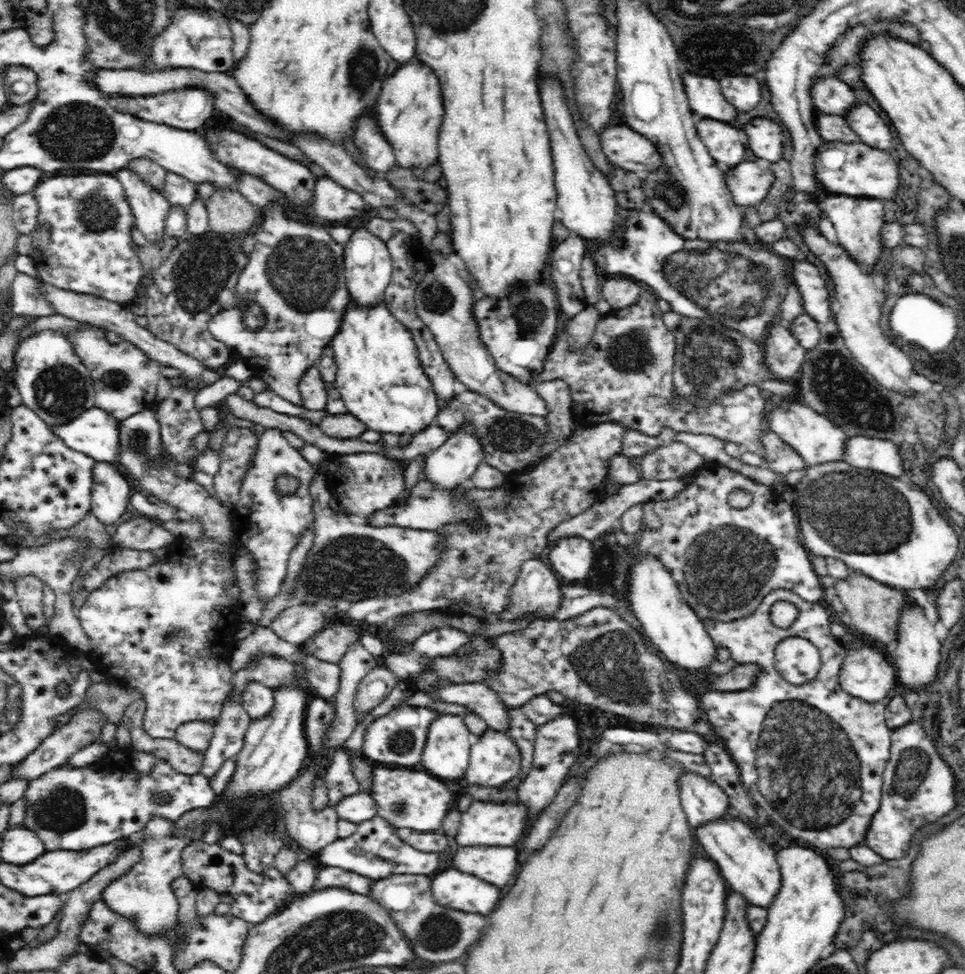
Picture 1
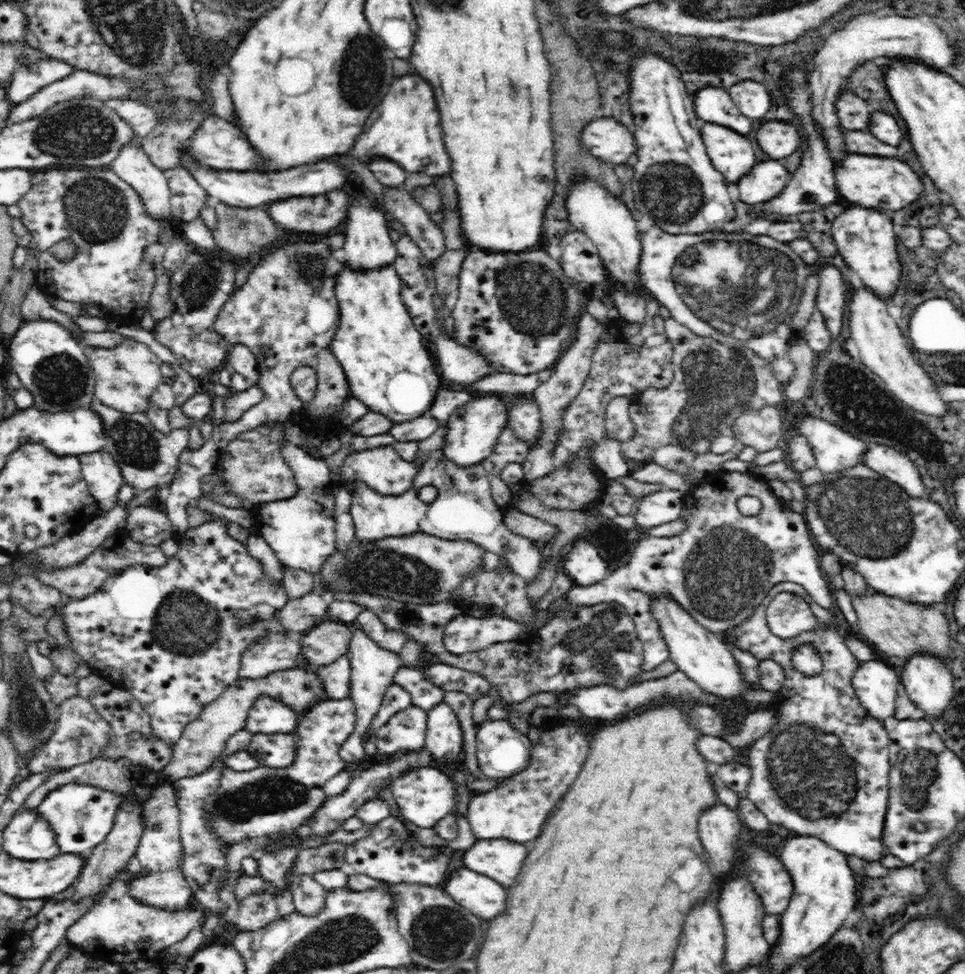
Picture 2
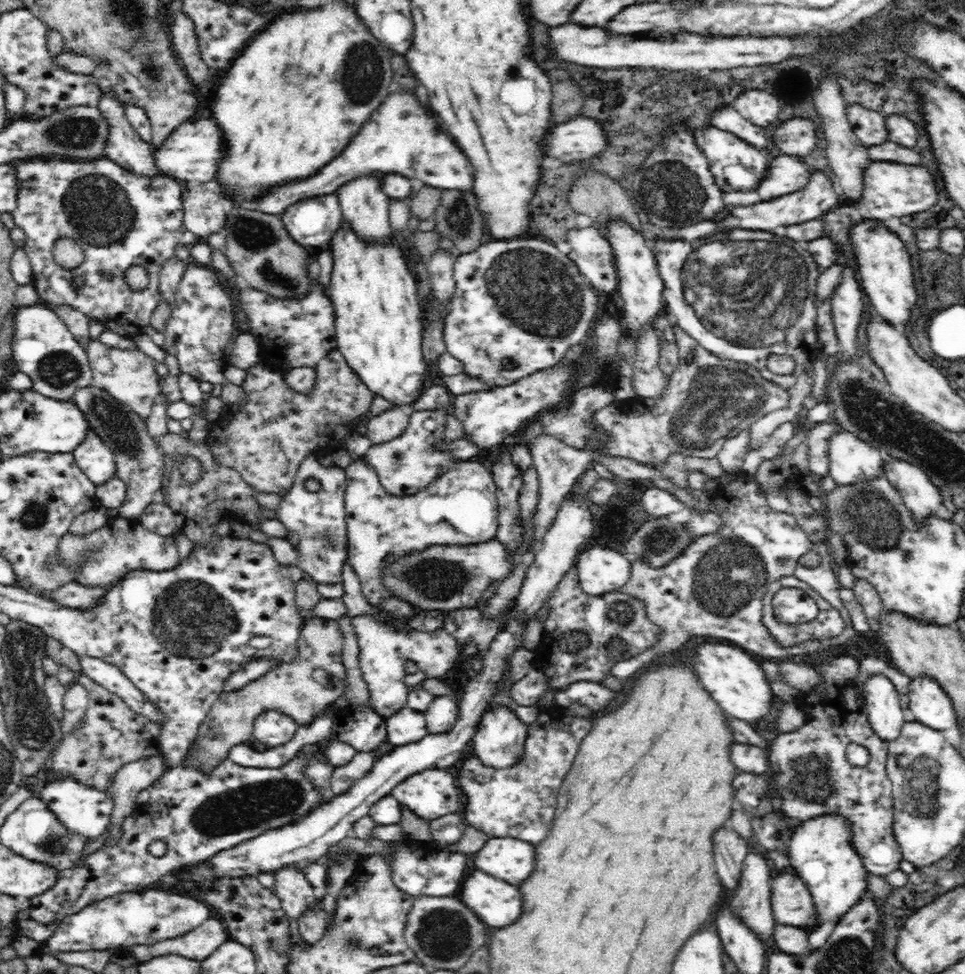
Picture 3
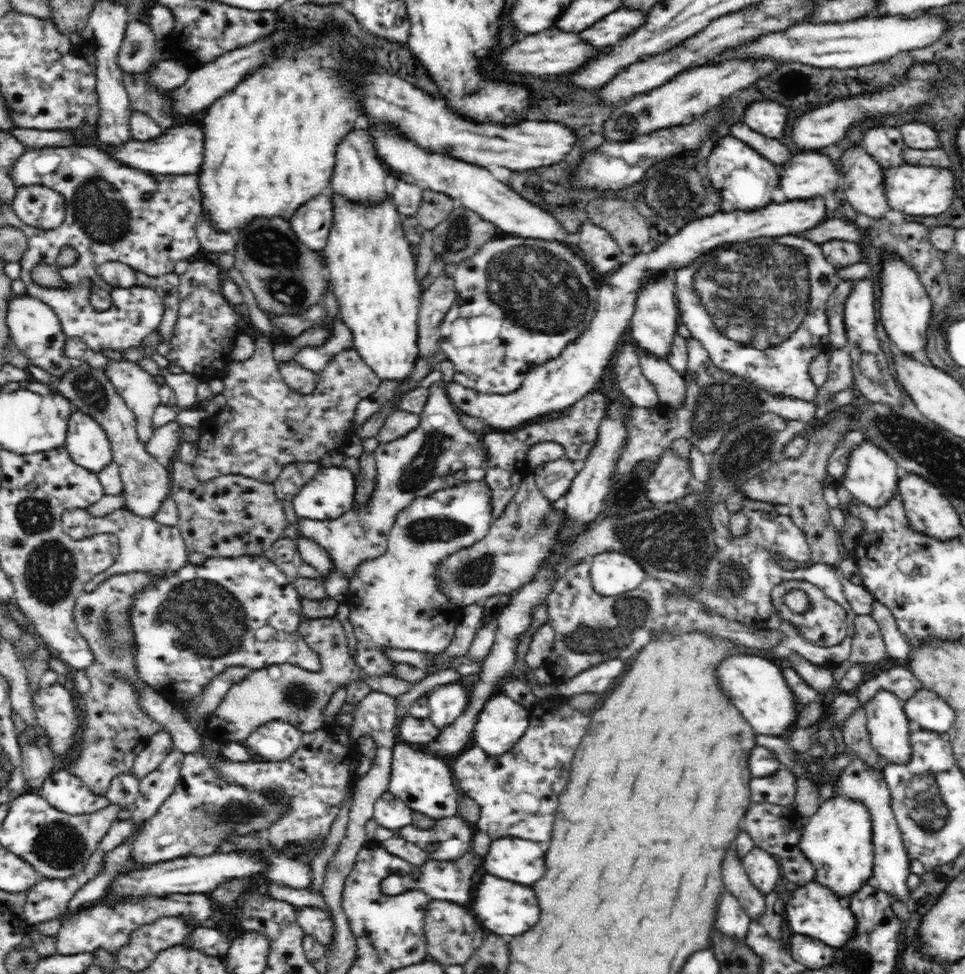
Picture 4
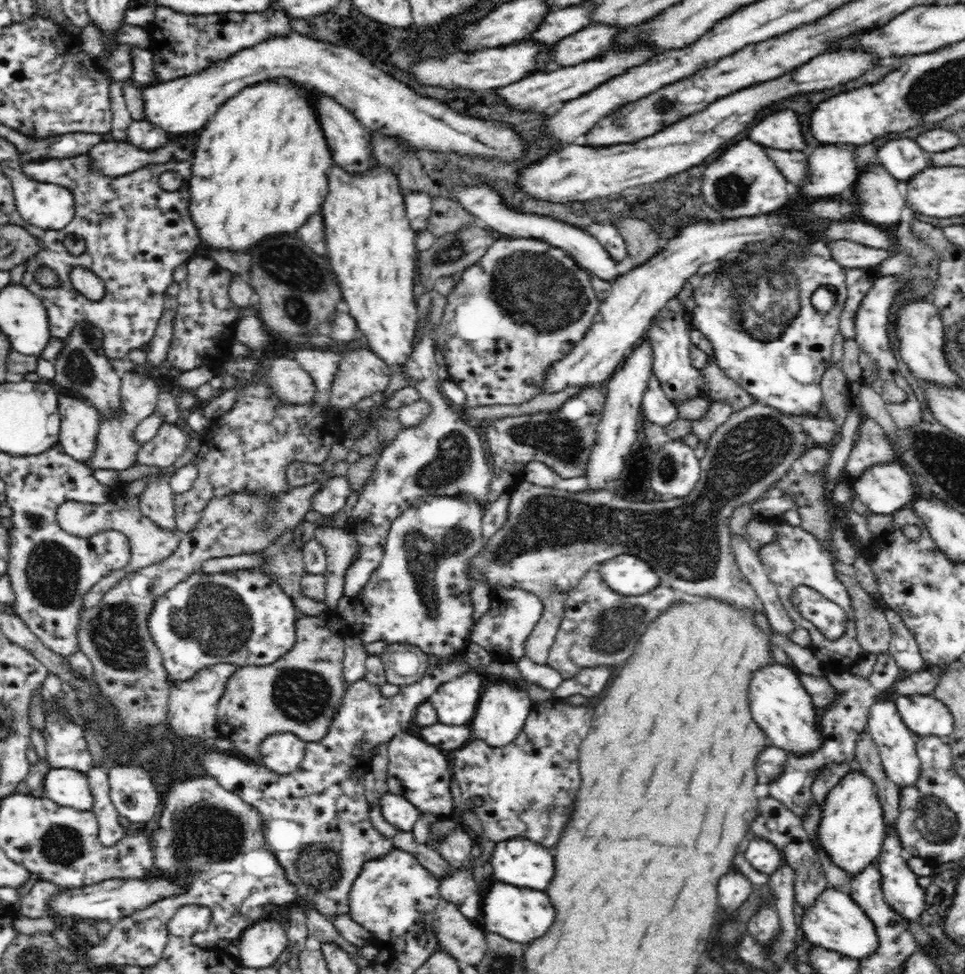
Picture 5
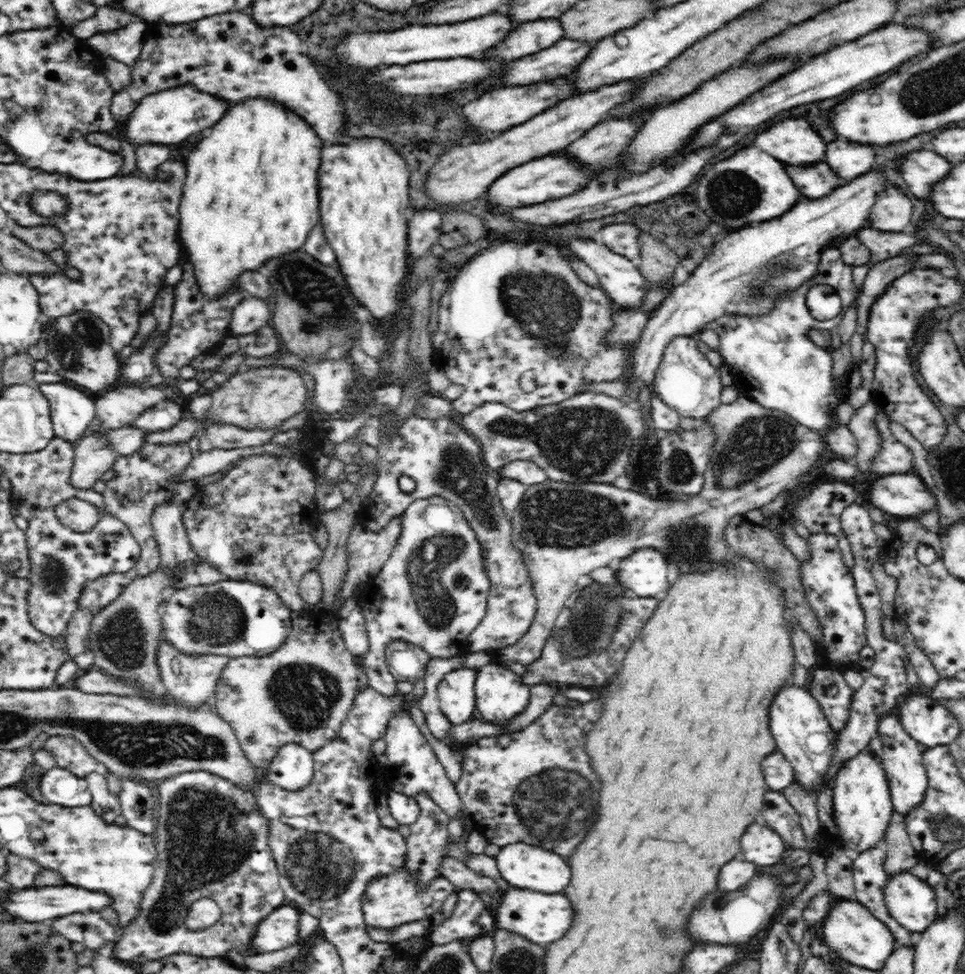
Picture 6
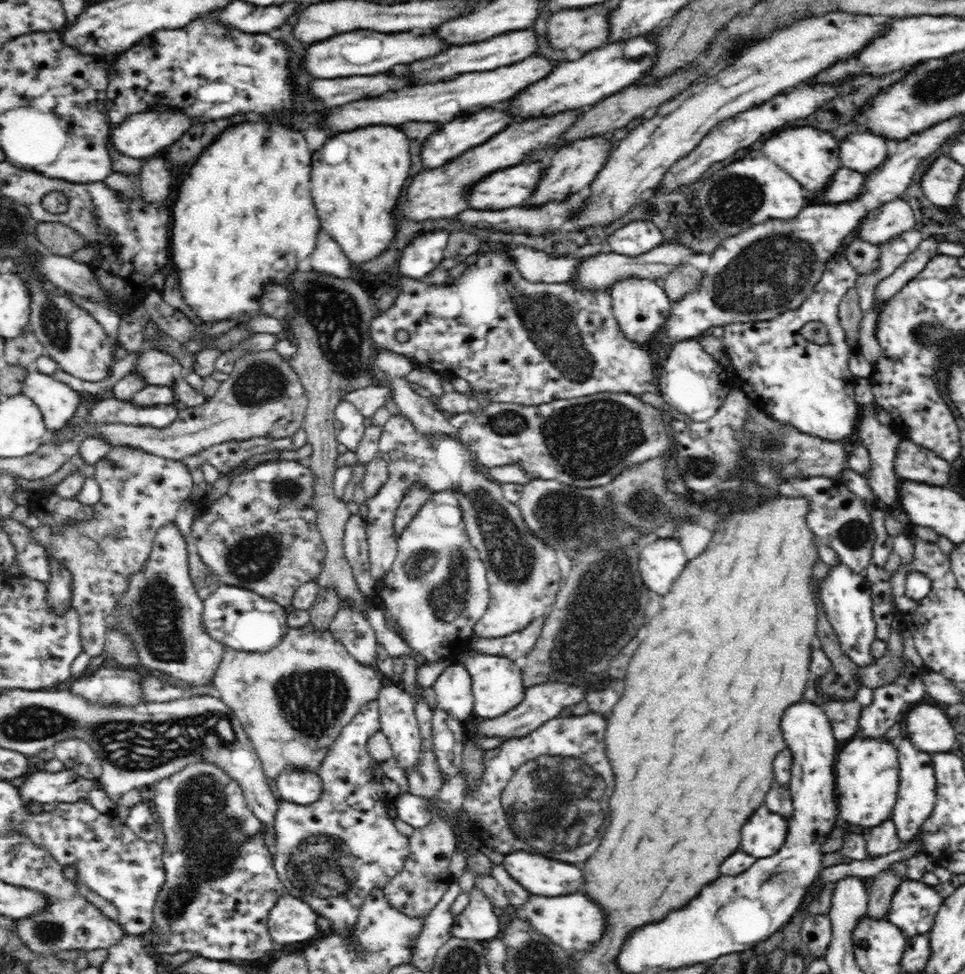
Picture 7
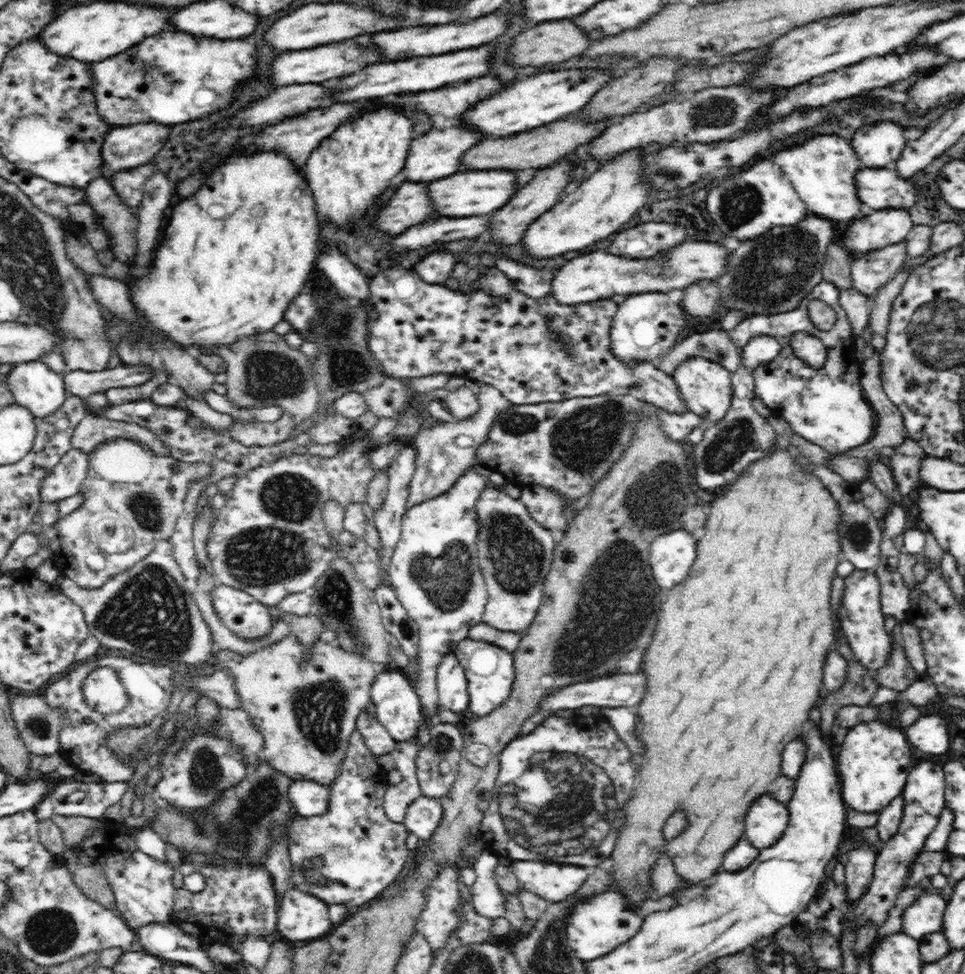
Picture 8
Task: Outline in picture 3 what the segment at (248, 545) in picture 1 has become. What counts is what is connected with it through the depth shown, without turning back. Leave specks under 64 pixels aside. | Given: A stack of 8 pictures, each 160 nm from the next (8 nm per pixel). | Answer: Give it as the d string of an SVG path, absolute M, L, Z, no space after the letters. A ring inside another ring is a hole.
M314 455L306 456L304 460L298 466L298 470L295 476L294 484L291 486L290 492L280 500L277 509L276 509L276 516L274 519L276 521L280 521L280 523L284 524L286 527L286 536L282 536L282 538L286 539L289 544L292 544L297 550L297 562L295 565L302 570L304 573L310 575L314 581L318 581L318 583L322 584L335 584L335 583L342 583L342 570L343 570L343 563L347 560L347 526L346 526L346 513L345 513L345 506L344 506L344 492L346 488L346 473L345 470L341 467L337 467L335 464L331 463L331 466L325 466L318 461ZM308 478L316 478L316 480L320 480L321 488L316 492L310 492L306 490L304 487L304 480L308 480Z

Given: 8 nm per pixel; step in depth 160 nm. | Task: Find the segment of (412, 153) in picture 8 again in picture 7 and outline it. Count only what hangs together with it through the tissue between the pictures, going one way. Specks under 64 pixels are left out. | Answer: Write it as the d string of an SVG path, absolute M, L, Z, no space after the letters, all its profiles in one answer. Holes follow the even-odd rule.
M484 108L480 112L468 114L468 116L460 116L448 124L442 126L442 130L434 132L420 149L420 162L428 168L438 168L442 164L452 162L452 158L464 154L468 148L474 148L474 144L484 144L486 140L490 140L494 134L502 132L502 128L506 128L510 124L510 116L506 116L506 108Z

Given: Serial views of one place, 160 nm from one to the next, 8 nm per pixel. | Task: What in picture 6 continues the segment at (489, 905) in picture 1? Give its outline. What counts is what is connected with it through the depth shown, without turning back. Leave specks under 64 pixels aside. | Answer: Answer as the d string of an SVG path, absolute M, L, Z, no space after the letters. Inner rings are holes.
M518 887L506 888L502 892L501 902L495 908L494 926L496 929L506 930L537 945L554 943L554 940L562 938L564 932L572 926L572 906L566 896L532 892Z

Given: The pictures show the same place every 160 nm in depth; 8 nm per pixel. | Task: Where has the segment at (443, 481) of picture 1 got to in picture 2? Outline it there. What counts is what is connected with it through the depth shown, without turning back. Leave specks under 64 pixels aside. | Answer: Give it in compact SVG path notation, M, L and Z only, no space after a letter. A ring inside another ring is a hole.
M500 394L476 395L473 401L459 406L450 416L446 425L448 432L444 438L441 459L454 461L460 468L480 464L488 458L497 444L497 438L508 426L508 399Z

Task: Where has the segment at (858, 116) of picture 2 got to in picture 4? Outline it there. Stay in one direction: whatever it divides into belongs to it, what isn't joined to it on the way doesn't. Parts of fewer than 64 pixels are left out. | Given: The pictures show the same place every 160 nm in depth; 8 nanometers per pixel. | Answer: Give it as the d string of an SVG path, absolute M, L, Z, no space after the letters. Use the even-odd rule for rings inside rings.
M881 124L864 130L861 146L883 168L905 164L904 150L907 148L897 127Z

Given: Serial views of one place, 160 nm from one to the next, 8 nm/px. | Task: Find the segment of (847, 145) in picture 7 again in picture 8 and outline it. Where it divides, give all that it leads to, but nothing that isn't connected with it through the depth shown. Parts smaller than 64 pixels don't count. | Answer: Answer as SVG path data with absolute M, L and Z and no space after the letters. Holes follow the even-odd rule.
M887 121L873 125L858 128L850 144L866 168L884 168L900 158L907 143L902 136L904 128Z

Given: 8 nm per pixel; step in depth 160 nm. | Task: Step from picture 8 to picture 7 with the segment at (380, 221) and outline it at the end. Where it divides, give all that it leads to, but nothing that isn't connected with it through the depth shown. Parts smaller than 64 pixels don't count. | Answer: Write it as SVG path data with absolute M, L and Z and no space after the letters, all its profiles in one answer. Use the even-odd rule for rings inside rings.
M580 108L575 111L567 111L565 114L552 115L549 118L514 121L514 124L506 126L500 134L490 138L486 144L482 144L478 148L470 148L470 152L466 152L466 156L460 156L458 160L454 160L454 164L448 162L438 168L425 168L410 180L405 192L407 199L410 200L408 208L404 210L406 219L414 222L440 218L450 219L469 210L466 206L466 184L478 182L496 170L510 168L512 164L520 164L522 156L529 157L535 150L554 146L571 128L575 120L586 111L587 108Z

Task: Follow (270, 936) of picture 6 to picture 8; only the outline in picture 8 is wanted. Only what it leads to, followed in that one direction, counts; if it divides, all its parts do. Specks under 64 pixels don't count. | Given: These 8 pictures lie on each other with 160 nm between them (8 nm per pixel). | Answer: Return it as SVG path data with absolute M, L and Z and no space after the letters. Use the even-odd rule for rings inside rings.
M290 888L277 905L276 930L290 943L317 939L334 927L325 901L301 889Z

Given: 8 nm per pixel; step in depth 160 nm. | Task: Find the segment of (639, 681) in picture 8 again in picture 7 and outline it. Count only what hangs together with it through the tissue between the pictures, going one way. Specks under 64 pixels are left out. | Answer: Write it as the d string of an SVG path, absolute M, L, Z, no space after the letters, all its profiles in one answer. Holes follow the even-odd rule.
M546 682L536 684L534 687L526 689L524 700L506 714L480 721L476 726L476 732L482 733L490 738L498 737L503 740L526 736L534 732L537 728L540 728L542 724L548 722L551 718L558 716L562 708L566 708L566 706L572 707L574 704L582 702L586 693L587 691L584 688L568 685L567 683Z

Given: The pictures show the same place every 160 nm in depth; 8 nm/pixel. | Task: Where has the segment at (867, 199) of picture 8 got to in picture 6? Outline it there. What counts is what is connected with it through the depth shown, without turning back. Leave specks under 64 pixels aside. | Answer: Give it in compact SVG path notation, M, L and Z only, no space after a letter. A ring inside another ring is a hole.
M825 160L809 166L787 166L788 175L793 179L793 183L798 184L798 190L803 198L822 198L830 194L834 188L844 184L843 180L830 170L830 166Z

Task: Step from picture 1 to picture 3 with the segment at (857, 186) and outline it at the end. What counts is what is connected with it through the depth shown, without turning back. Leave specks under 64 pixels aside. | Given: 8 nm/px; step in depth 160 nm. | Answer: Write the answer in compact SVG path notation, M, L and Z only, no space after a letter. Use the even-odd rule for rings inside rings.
M870 160L862 172L860 198L853 203L865 208L869 218L883 221L928 210L938 202L939 193L932 174L920 165Z

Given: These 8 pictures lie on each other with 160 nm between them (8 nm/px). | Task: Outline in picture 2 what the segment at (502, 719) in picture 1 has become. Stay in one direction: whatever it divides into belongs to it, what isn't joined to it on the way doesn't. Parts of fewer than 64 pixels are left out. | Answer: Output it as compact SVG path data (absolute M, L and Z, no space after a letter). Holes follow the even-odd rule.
M401 665L394 678L393 684L404 687L410 695L412 704L428 712L436 705L444 703L446 692L426 680L422 668L410 668Z

